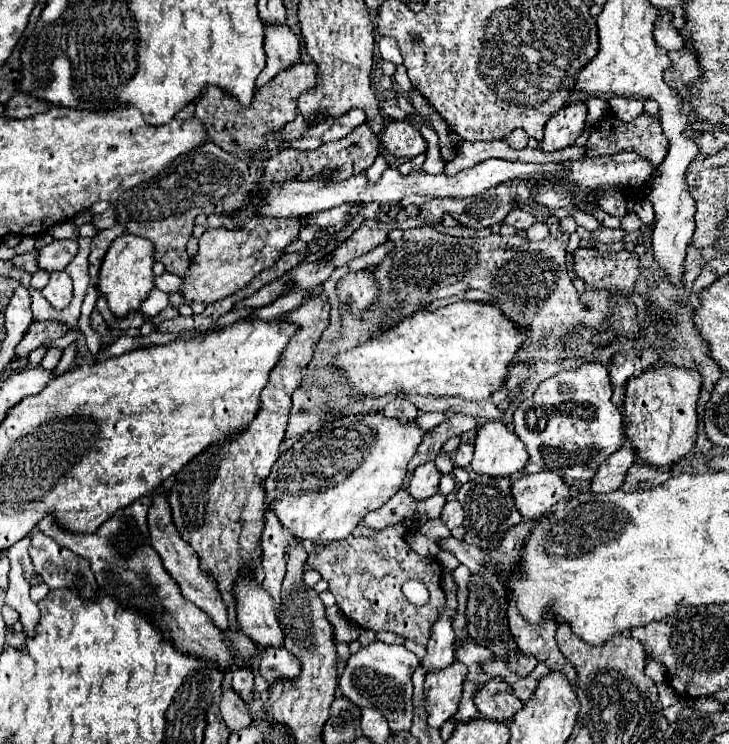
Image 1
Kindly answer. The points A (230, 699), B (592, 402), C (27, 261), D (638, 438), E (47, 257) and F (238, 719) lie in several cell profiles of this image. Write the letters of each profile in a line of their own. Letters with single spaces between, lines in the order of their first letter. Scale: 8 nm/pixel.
A F
B
C
D
E

